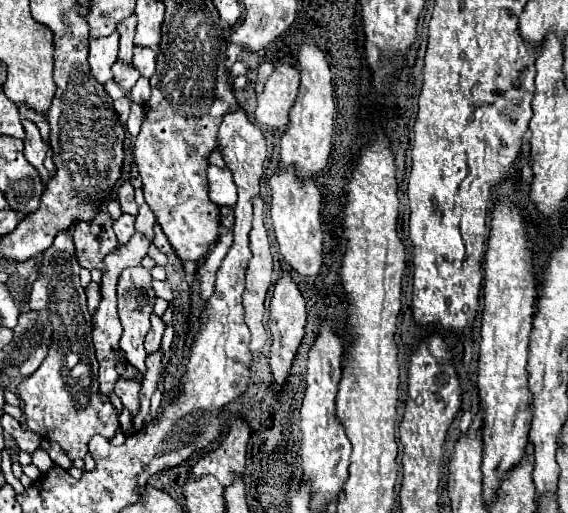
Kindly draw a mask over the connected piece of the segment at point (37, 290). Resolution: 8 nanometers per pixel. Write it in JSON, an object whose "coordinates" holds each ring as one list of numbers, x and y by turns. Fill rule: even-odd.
{"coordinates":[[57,234,53,246,43,252,41,276,33,284,29,296,31,310,49,310,49,320,53,324,49,356,35,374,23,378,17,386,17,394,23,402,25,426,57,442,71,460,87,454,87,444,95,434,111,440,119,428,119,412,113,408,111,400,99,392,99,364,91,342,93,316,87,310,87,296,79,282,79,270,81,266,75,256,71,234]]}

